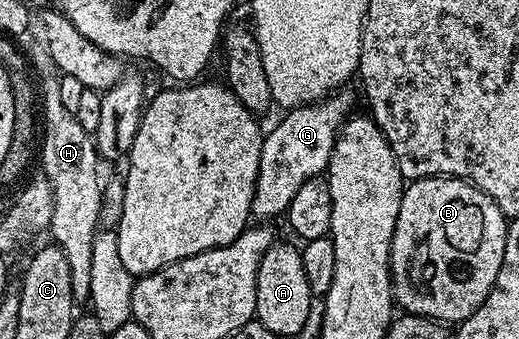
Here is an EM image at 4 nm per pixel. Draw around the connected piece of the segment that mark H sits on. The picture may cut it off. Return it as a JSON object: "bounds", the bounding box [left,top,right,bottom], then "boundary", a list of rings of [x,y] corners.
{"bounds":[31,44,103,300],"boundary":[[[37,44],[33,54],[31,50],[31,66],[36,73],[38,70],[42,74],[41,82],[39,78],[39,94],[43,99],[43,137],[39,142],[39,170],[51,184],[51,192],[55,196],[55,212],[51,212],[48,233],[53,234],[52,241],[63,252],[63,256],[67,256],[67,265],[71,268],[71,292],[74,299],[85,300],[91,292],[91,248],[99,232],[97,221],[103,189],[103,178],[97,175],[97,162],[99,163],[97,143],[93,141],[93,136],[83,128],[83,124],[79,124],[73,111],[63,108],[63,100],[59,96],[61,79],[57,75],[58,68],[51,60],[44,44]]]}

